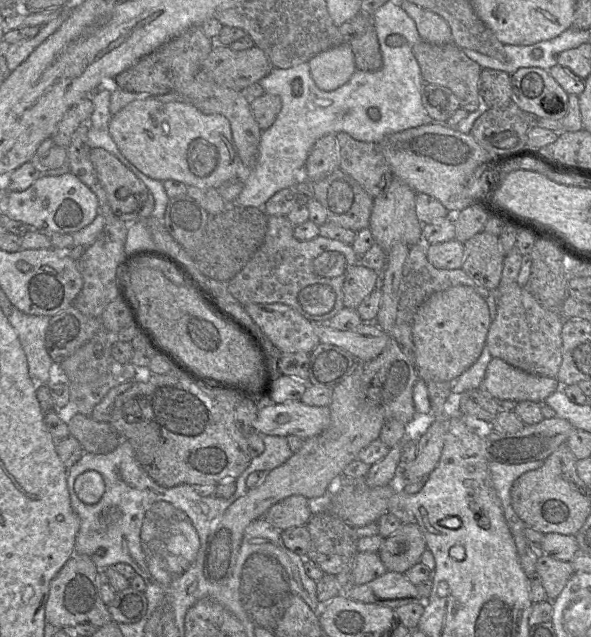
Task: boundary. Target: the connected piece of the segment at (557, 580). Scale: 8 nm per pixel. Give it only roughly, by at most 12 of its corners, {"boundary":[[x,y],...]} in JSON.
{"boundary":[[539,554],[536,574],[556,599],[575,571],[570,562]]}

